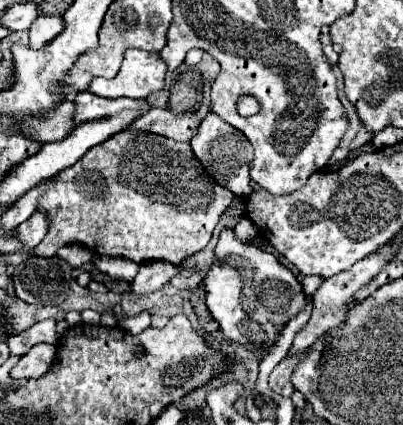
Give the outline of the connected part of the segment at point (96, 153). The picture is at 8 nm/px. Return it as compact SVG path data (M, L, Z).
M127 129L93 147L75 165L63 169L39 197L37 211L47 215L49 229L39 247L35 247L35 255L53 257L57 249L79 243L97 255L123 257L133 263L167 261L179 265L185 257L195 255L209 243L219 217L231 205L233 197L235 195L229 189L221 187L205 173L189 143L177 143L173 139L161 139L161 135L145 135Z

